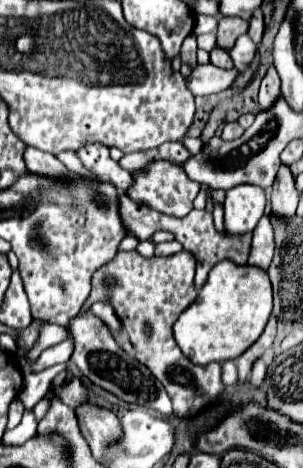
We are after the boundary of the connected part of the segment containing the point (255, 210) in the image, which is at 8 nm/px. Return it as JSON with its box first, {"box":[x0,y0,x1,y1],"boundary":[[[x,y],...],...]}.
{"box":[224,184,266,234],"boundary":[[[254,184],[234,186],[224,198],[224,228],[234,234],[252,232],[264,216],[264,208],[266,196],[262,188]]]}

